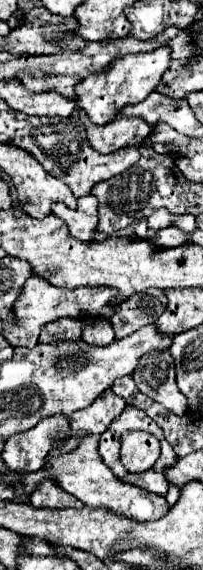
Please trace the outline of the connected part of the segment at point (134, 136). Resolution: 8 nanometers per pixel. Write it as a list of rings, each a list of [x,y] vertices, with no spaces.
[[[79,111],[79,119],[87,129],[87,139],[91,147],[99,153],[113,153],[121,147],[139,145],[151,133],[151,127],[137,117],[117,117],[111,123],[93,125],[89,117]]]

